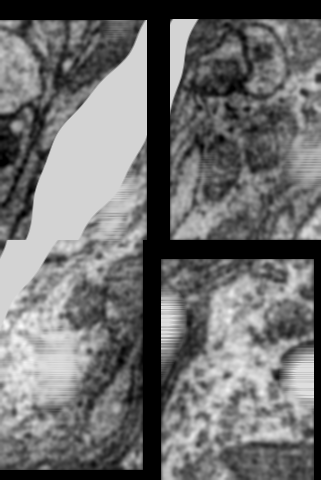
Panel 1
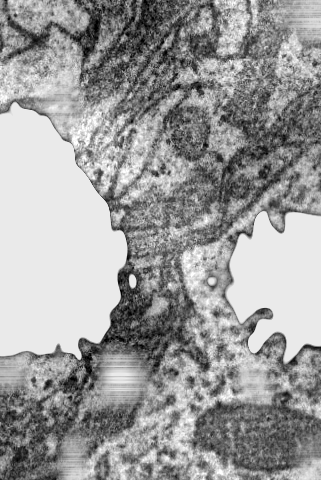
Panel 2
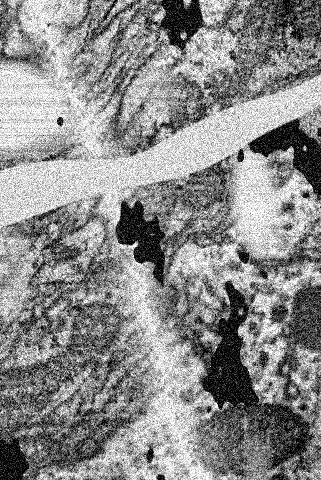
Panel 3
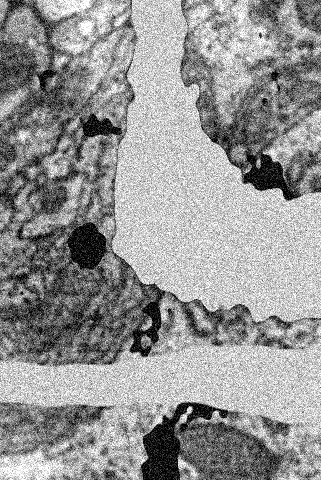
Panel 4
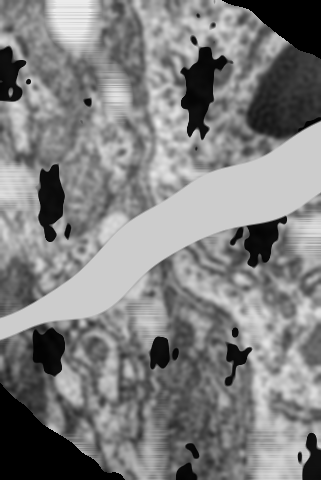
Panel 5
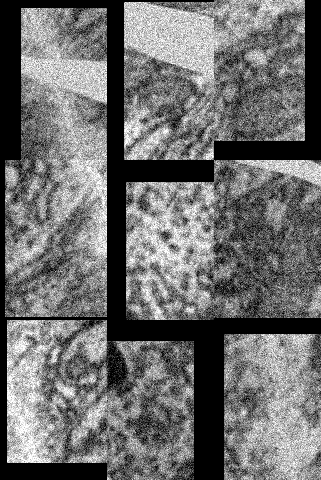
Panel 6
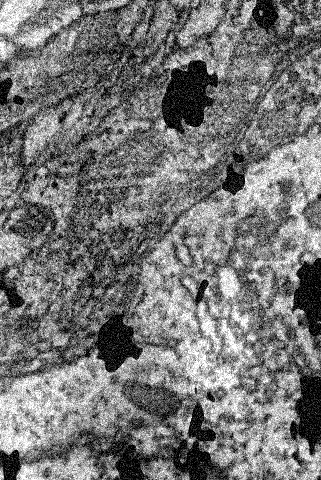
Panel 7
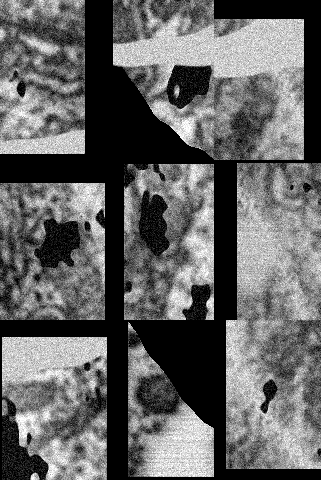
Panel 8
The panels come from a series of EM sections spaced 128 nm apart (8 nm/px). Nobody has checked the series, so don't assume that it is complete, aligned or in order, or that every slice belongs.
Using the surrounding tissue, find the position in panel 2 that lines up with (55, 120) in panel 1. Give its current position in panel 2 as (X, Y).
(95, 113)

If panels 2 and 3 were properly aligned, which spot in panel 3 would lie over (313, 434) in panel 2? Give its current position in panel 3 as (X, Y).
(313, 431)

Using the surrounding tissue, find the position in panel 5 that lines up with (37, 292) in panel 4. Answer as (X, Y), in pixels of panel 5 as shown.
(170, 413)

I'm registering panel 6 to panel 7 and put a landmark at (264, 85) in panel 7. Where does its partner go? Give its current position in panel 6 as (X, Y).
(270, 267)

